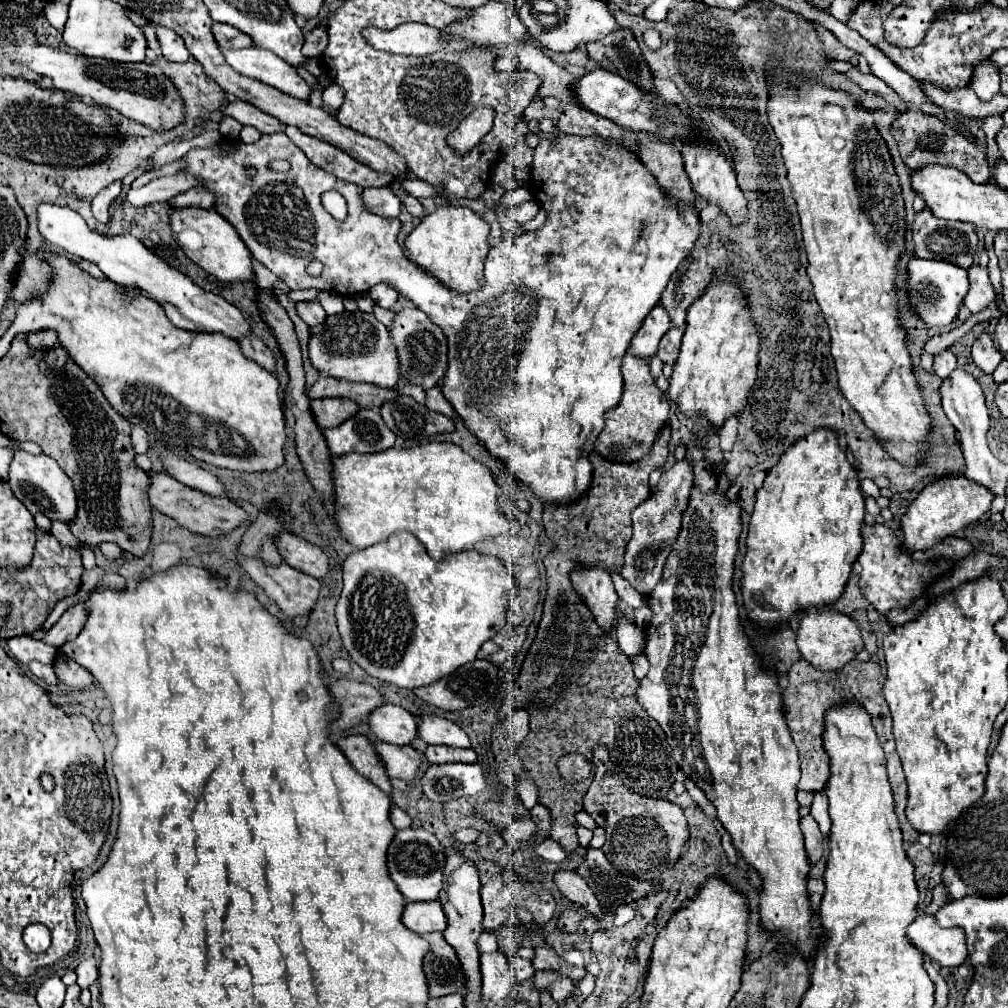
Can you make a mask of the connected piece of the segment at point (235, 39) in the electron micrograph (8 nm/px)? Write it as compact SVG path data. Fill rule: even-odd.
M214 24L212 26L212 34L218 42L220 48L228 50L228 48L248 48L252 46L252 40L248 36L244 36L244 32L238 32L236 28L228 26L228 24Z

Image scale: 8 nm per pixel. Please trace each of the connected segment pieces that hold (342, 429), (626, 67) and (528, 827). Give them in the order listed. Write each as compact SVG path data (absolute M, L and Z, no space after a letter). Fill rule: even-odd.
M360 408L352 418L348 418L346 422L342 422L336 428L328 428L322 432L328 444L328 450L332 456L342 456L342 454L350 454L350 452L382 452L394 446L394 432L382 422L382 416L376 410L370 408Z
M616 30L606 38L606 42L600 40L586 44L586 52L604 70L634 82L642 90L652 90L652 74L648 64L644 64L638 42L630 30Z
M523 816L518 821L514 822L507 829L504 829L501 833L506 843L512 847L513 839L517 842L527 841L531 835L535 832L536 825L532 821L530 816Z

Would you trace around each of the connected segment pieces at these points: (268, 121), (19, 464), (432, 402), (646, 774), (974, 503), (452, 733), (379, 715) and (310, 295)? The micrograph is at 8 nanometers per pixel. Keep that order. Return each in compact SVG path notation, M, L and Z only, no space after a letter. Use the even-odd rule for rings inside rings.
M230 100L228 104L224 104L224 116L232 116L244 126L254 126L262 134L272 134L272 132L282 130L282 124L274 116L268 116L266 112L258 110L256 106L244 100L234 100L234 102Z
M20 448L14 450L14 458L12 464L8 468L8 484L14 492L14 496L28 508L28 512L32 514L44 514L50 520L60 520L70 524L76 518L76 494L72 488L72 480L68 480L68 476L64 472L60 472L60 466L56 464L56 460L52 460L46 454L40 456L32 456Z
M438 385L426 391L425 405L428 409L442 413L448 418L454 419L458 416L450 402L444 398Z
M666 420L660 436L656 438L652 452L642 460L630 464L616 464L604 460L598 452L590 454L594 466L594 478L590 490L570 506L544 506L544 530L554 540L556 550L544 558L546 566L546 600L542 620L536 630L536 638L524 658L522 670L514 682L512 700L500 708L500 720L494 724L490 748L496 758L504 756L502 722L512 716L512 710L524 708L530 714L530 734L524 744L514 752L522 760L528 776L538 788L538 802L552 814L550 838L556 840L566 854L574 854L578 848L578 834L574 832L574 814L584 810L582 798L590 782L570 784L558 774L558 758L564 754L584 754L592 760L596 746L606 746L610 760L622 768L622 782L632 792L648 798L666 798L668 790L676 782L678 764L672 762L672 748L666 742L662 728L648 716L638 704L636 690L640 682L632 672L632 662L622 656L618 644L612 638L600 638L604 632L594 622L592 612L586 608L580 594L570 582L570 574L578 566L598 566L606 572L620 572L624 562L624 550L632 538L630 512L636 504L644 502L650 492L648 476L652 470L662 468L668 460L670 420Z
M964 476L958 478L940 478L928 486L922 488L922 492L916 496L916 500L908 506L906 514L900 518L900 532L902 532L902 550L928 550L942 542L946 536L952 536L956 530L968 526L970 522L976 522L982 514L988 512L992 504L992 496L984 492L978 484L972 484L970 480L964 480Z
M422 716L418 722L418 738L422 738L426 744L444 744L444 746L458 746L458 748L470 748L470 740L466 732L440 716Z
M390 702L380 704L368 716L368 726L374 736L388 744L410 744L416 738L416 720L402 708Z
M290 290L288 292L290 300L294 302L304 302L304 300L316 300L318 296L318 290Z

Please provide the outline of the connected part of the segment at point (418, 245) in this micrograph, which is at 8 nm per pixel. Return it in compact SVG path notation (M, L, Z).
M440 206L432 214L424 216L422 222L408 234L404 242L406 256L410 262L432 274L450 290L468 294L484 284L482 270L490 250L488 234L490 234L490 226L470 208Z

